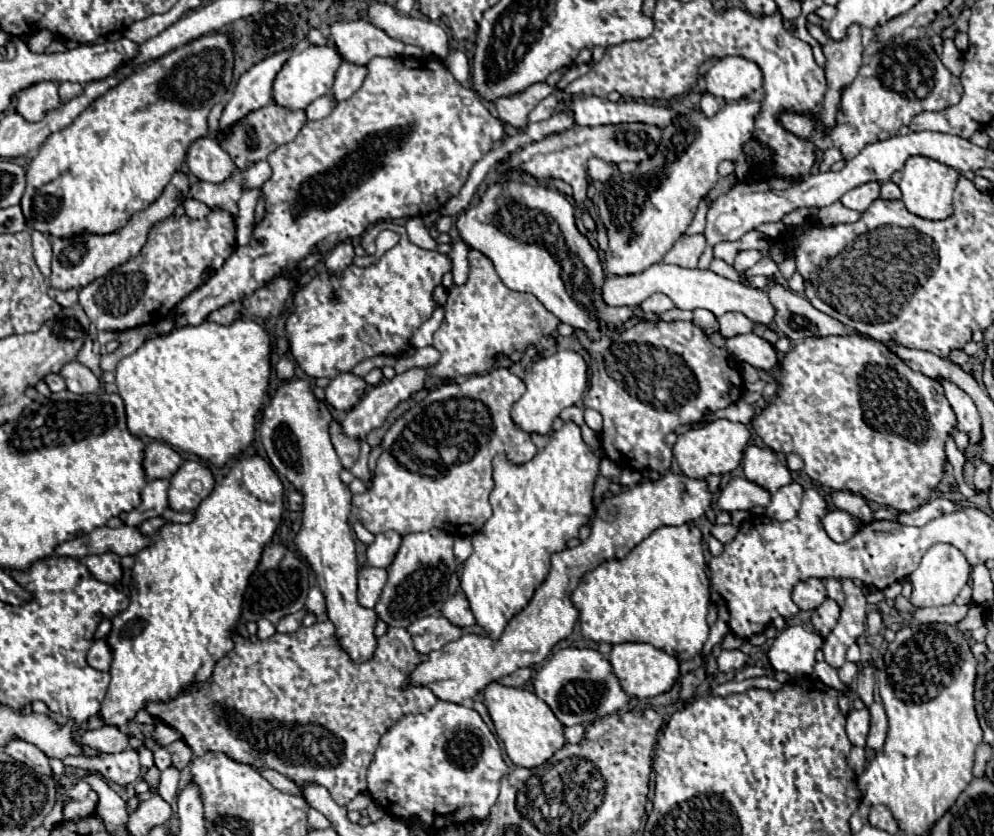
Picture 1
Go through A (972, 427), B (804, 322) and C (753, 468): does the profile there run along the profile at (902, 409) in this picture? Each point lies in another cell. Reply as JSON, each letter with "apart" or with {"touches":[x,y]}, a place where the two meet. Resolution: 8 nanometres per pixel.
{"A":{"touches":[948,402]},"B":{"touches":[823,337]},"C":{"touches":[773,450]}}

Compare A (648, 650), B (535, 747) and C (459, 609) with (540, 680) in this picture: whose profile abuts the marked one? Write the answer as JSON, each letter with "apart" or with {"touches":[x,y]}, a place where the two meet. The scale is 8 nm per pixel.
{"A":{"touches":[617,679]},"B":{"touches":[549,708]},"C":"apart"}

